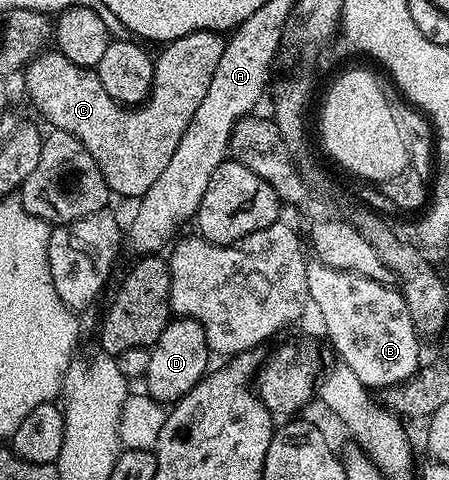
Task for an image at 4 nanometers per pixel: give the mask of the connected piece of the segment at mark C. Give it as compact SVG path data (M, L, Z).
M194 32L185 34L185 38L177 38L166 45L160 56L154 57L155 73L151 95L138 106L118 104L109 94L105 94L105 86L101 86L98 71L82 68L69 58L65 58L57 50L42 52L31 61L25 69L27 76L27 96L35 103L35 108L51 123L52 129L73 134L93 154L93 162L105 174L105 182L112 193L118 196L144 196L157 182L157 178L169 166L169 158L177 150L181 136L189 130L189 122L193 122L193 114L197 114L197 106L201 106L201 98L205 98L205 90L209 90L209 82L213 78L213 70L217 70L217 62L221 62L221 54L227 45L226 39L217 32Z

